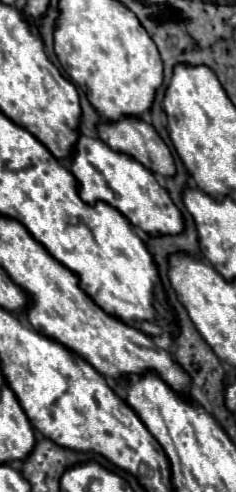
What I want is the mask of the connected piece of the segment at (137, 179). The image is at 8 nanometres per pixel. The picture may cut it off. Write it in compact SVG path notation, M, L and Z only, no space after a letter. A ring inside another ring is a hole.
M79 137L77 147L69 159L69 169L79 183L79 195L85 203L109 203L111 207L121 211L135 227L143 229L151 237L183 233L183 215L171 201L169 193L157 183L155 175L145 169L139 161L109 149L101 139Z

